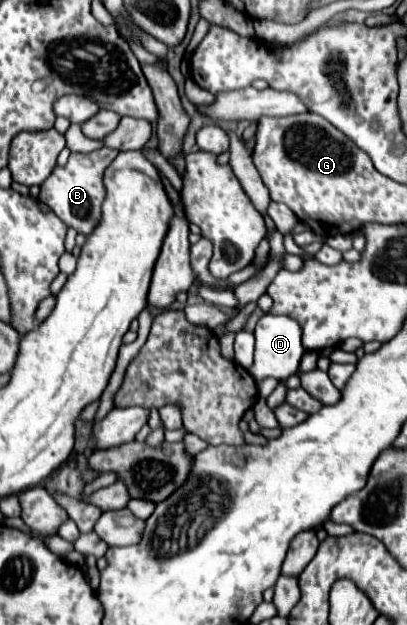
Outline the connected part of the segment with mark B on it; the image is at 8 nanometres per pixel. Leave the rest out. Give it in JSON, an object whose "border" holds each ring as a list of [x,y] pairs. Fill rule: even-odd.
{"border":[[[101,148],[89,154],[71,154],[65,166],[57,166],[51,176],[41,184],[39,200],[47,204],[69,228],[75,228],[81,234],[91,234],[101,220],[101,204],[105,200],[103,172],[117,156],[113,148]]]}

